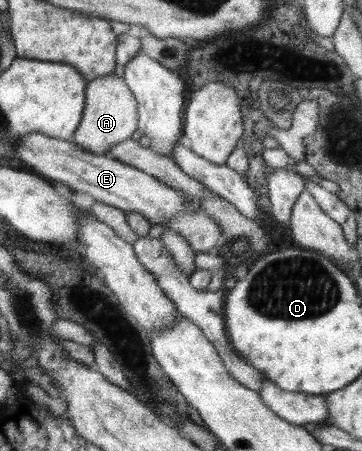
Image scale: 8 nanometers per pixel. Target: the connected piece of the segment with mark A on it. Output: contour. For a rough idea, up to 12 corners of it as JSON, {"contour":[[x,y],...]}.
{"contour":[[114,73],[88,82],[75,145],[95,155],[138,130]]}

